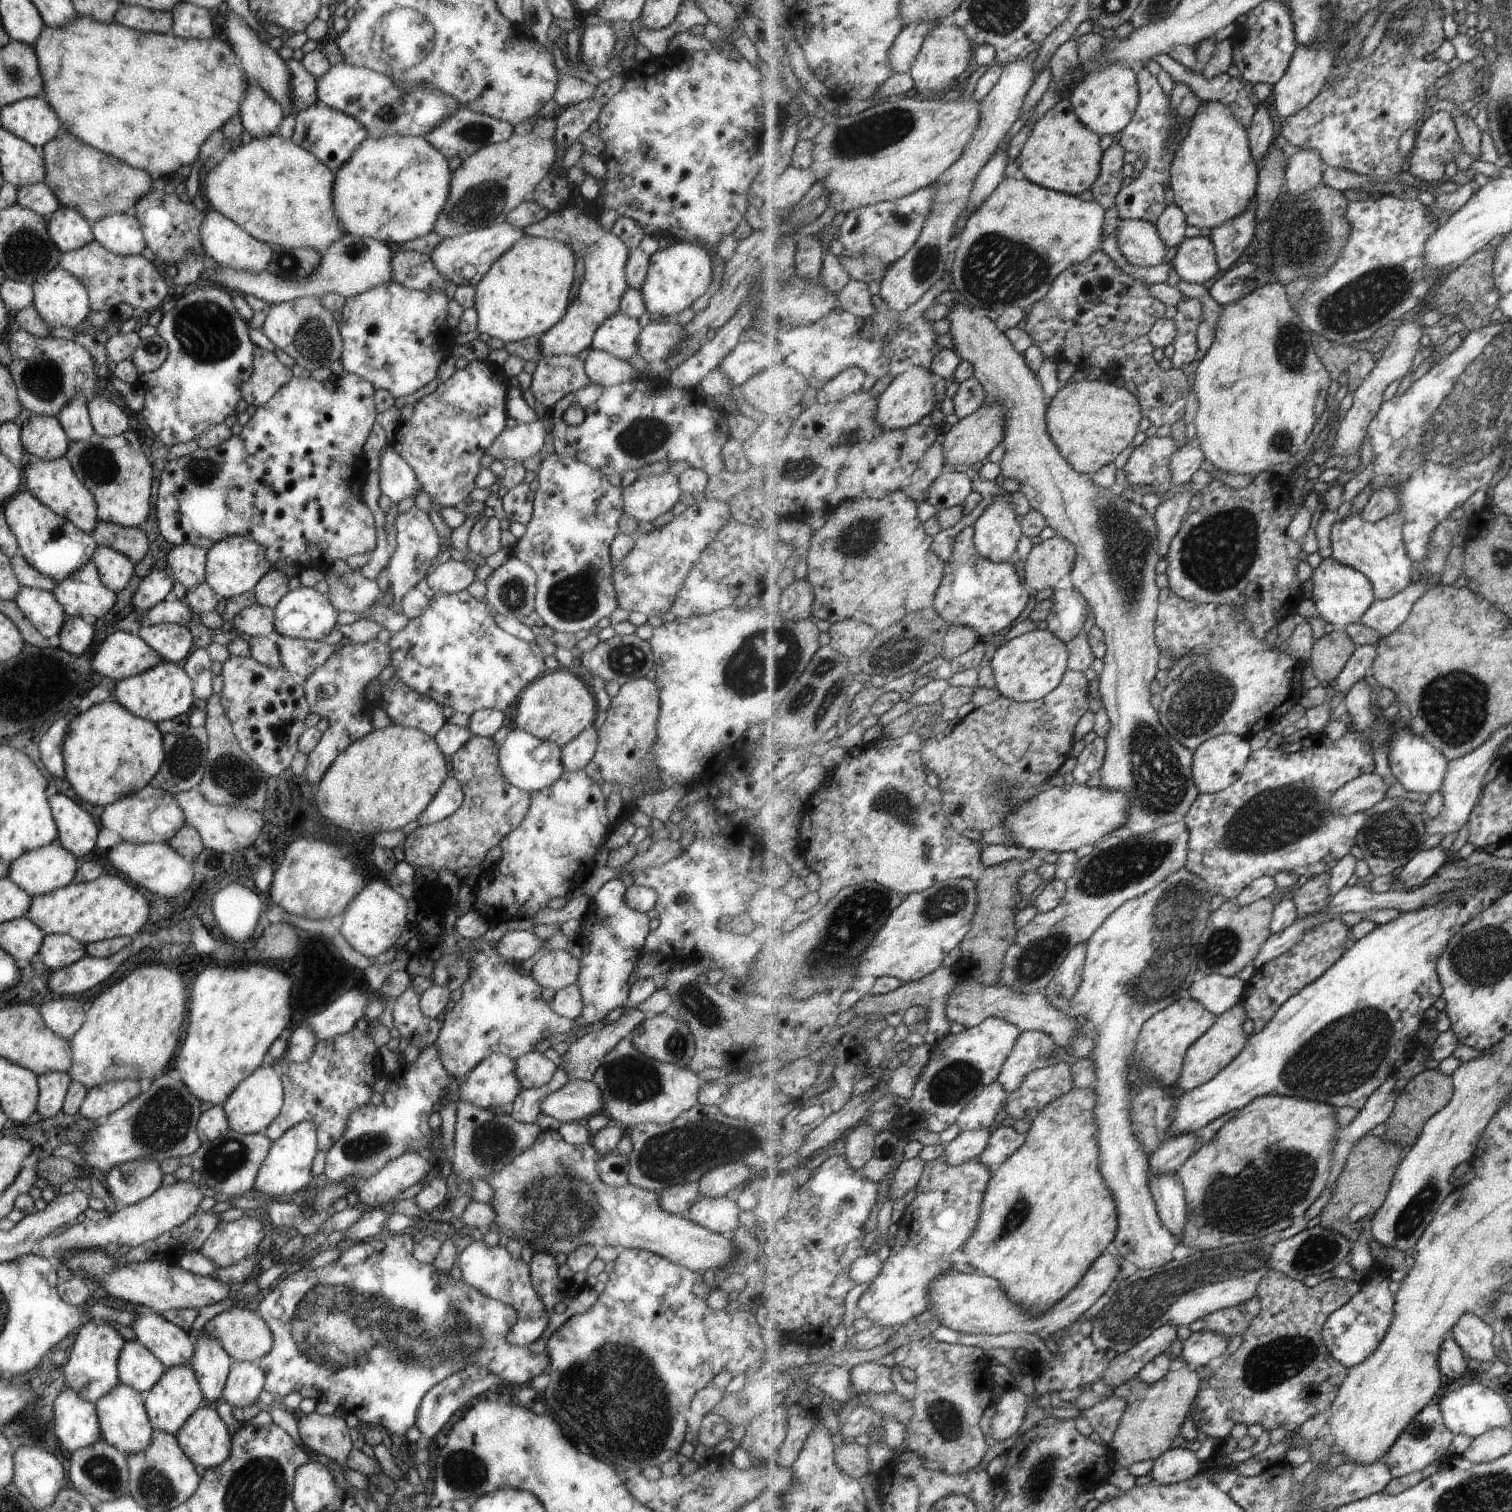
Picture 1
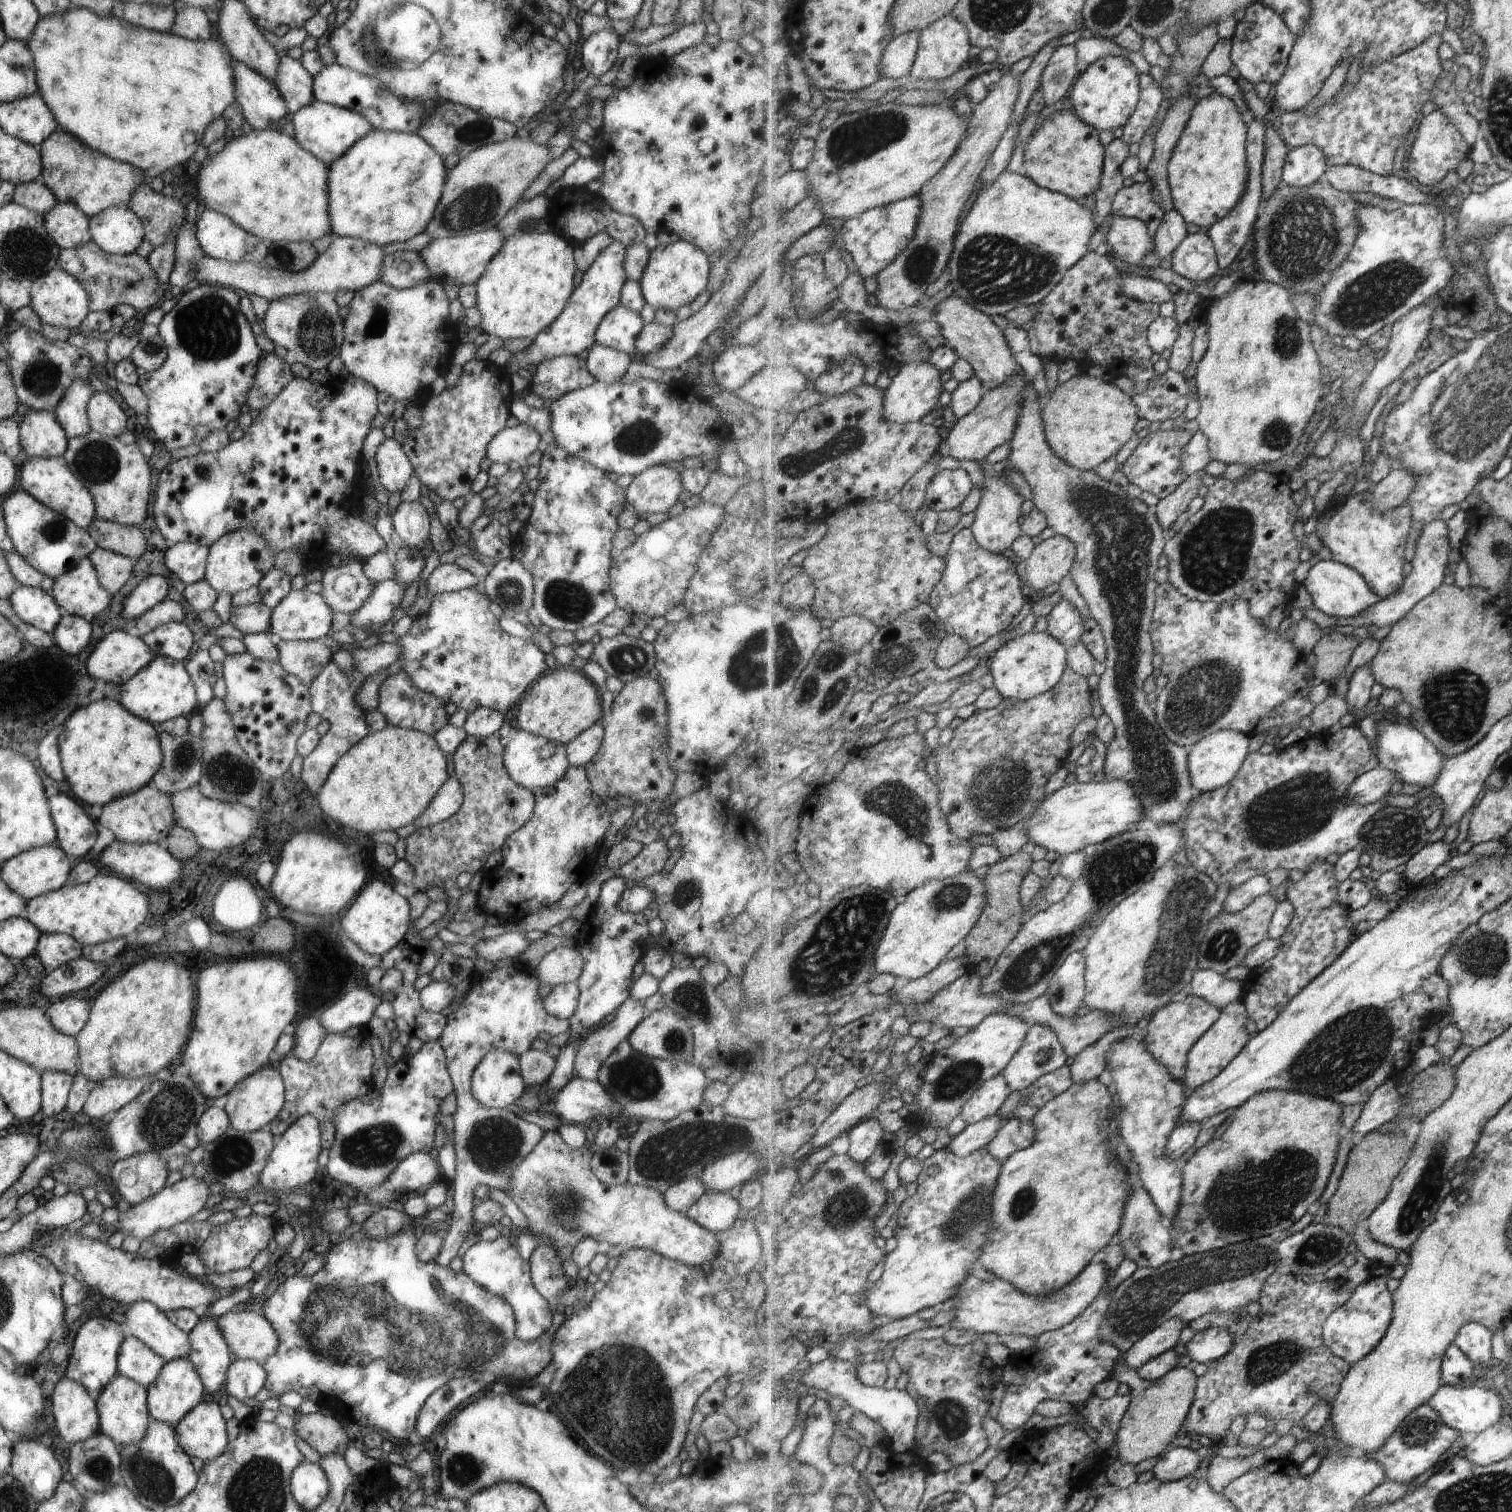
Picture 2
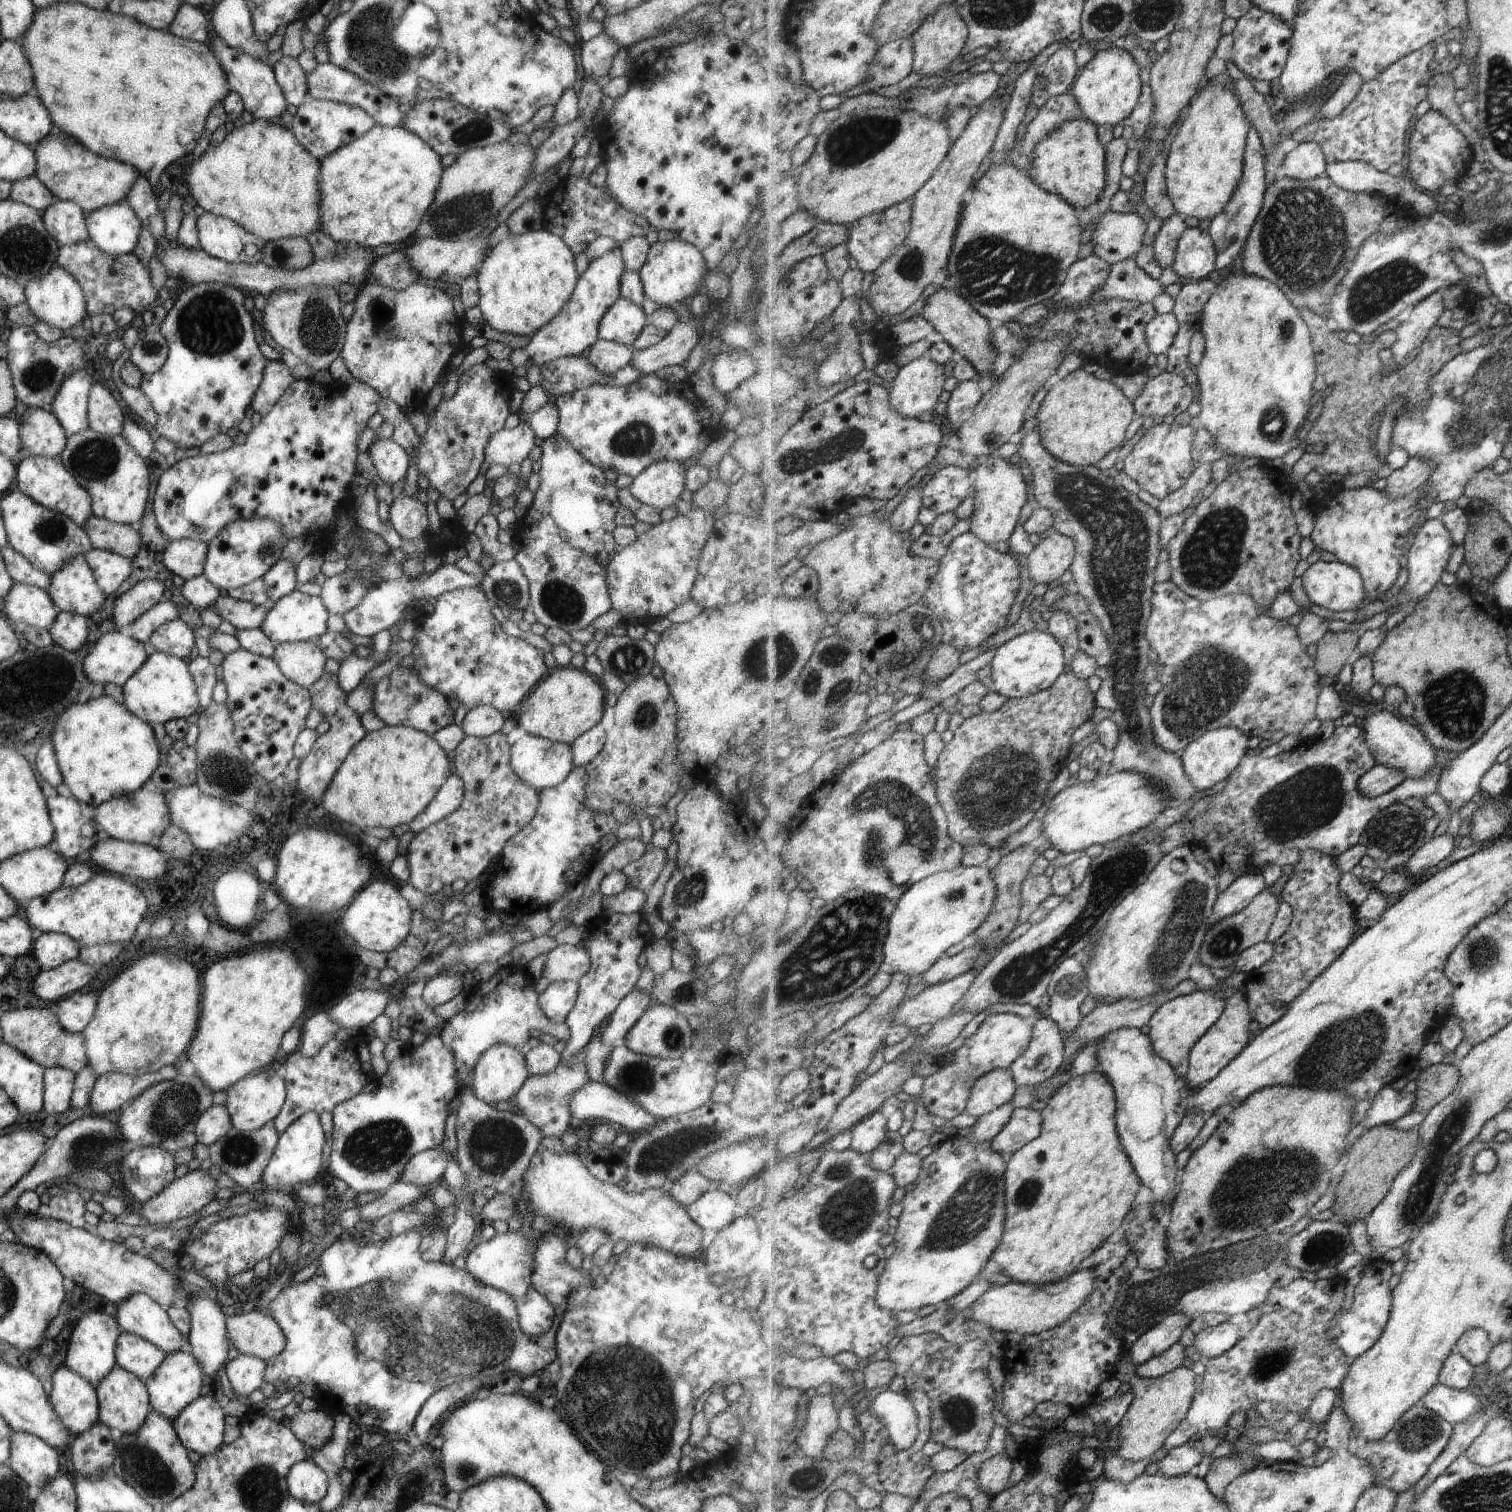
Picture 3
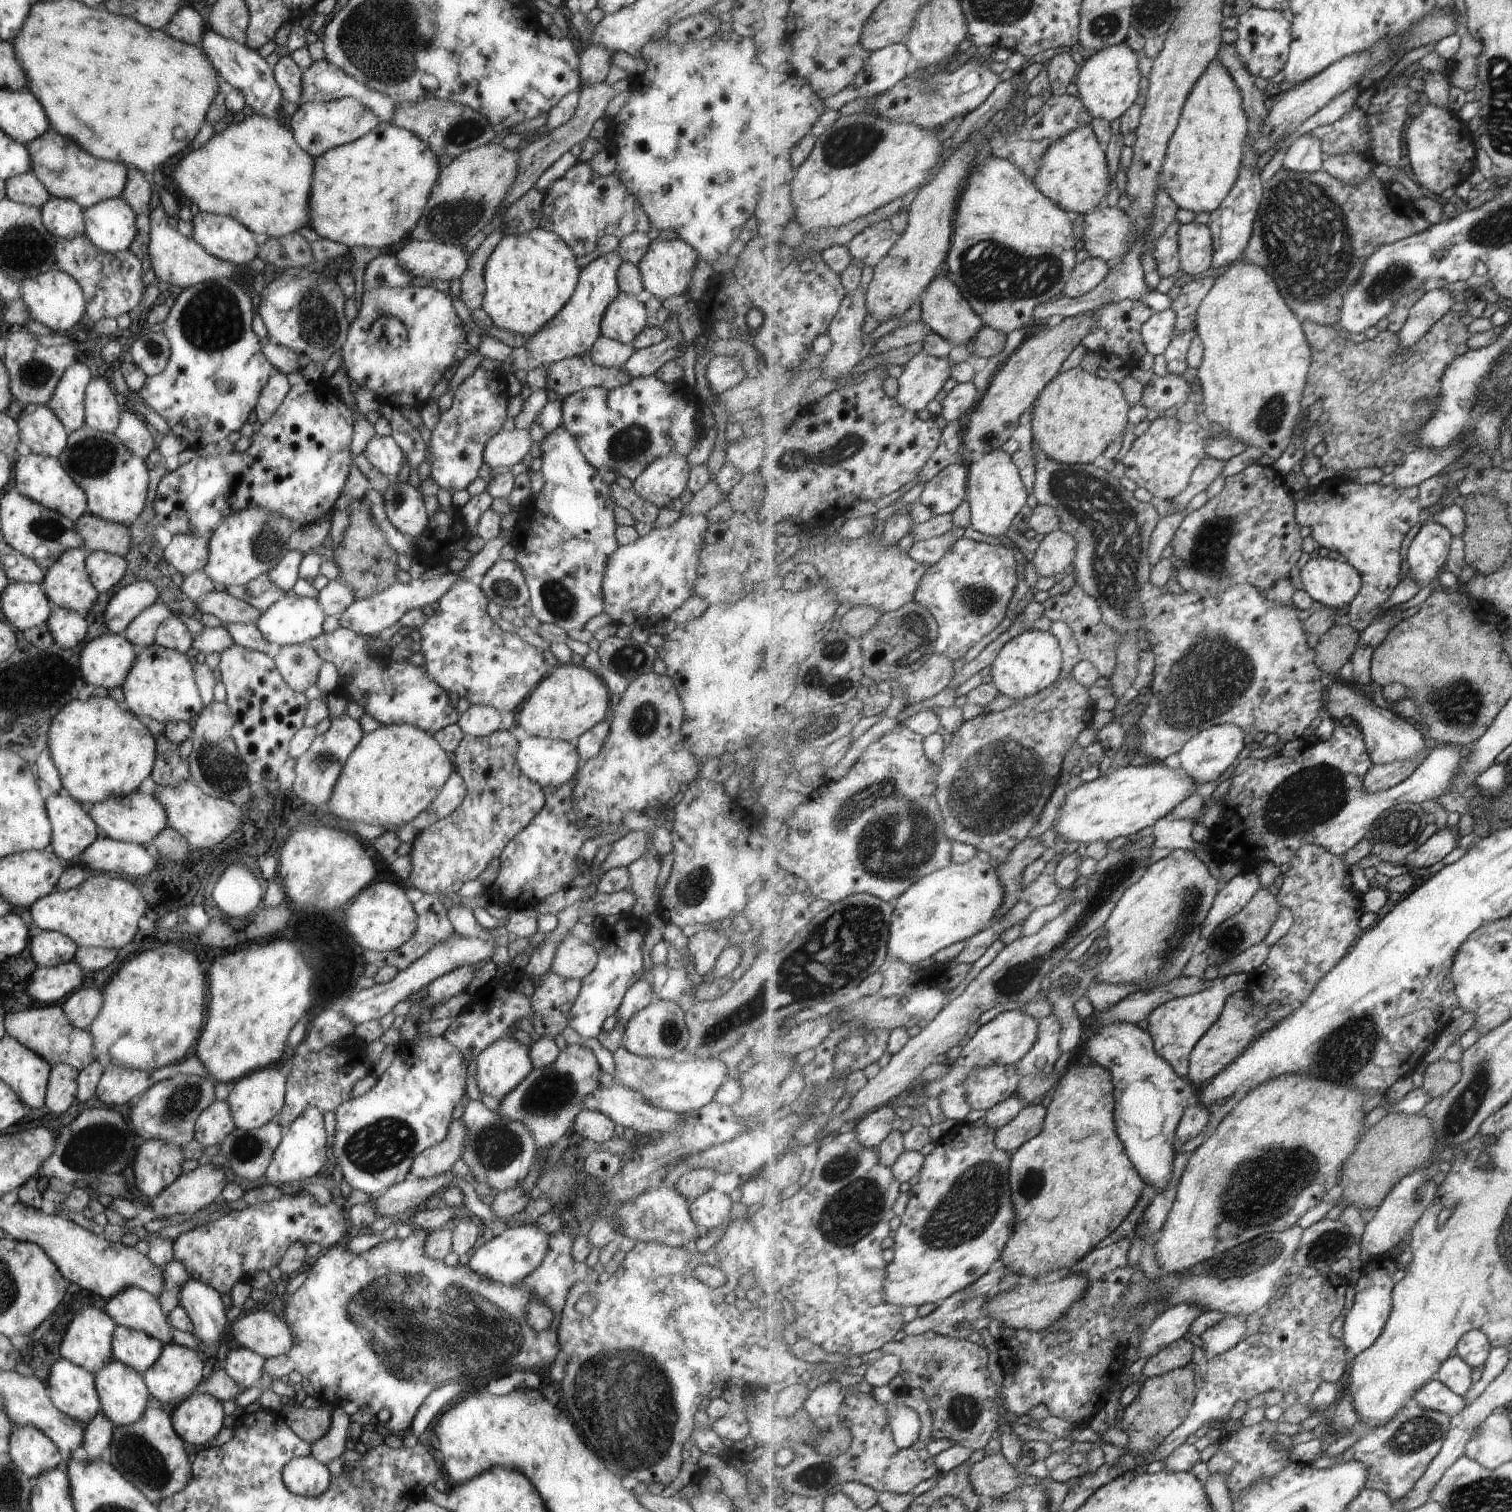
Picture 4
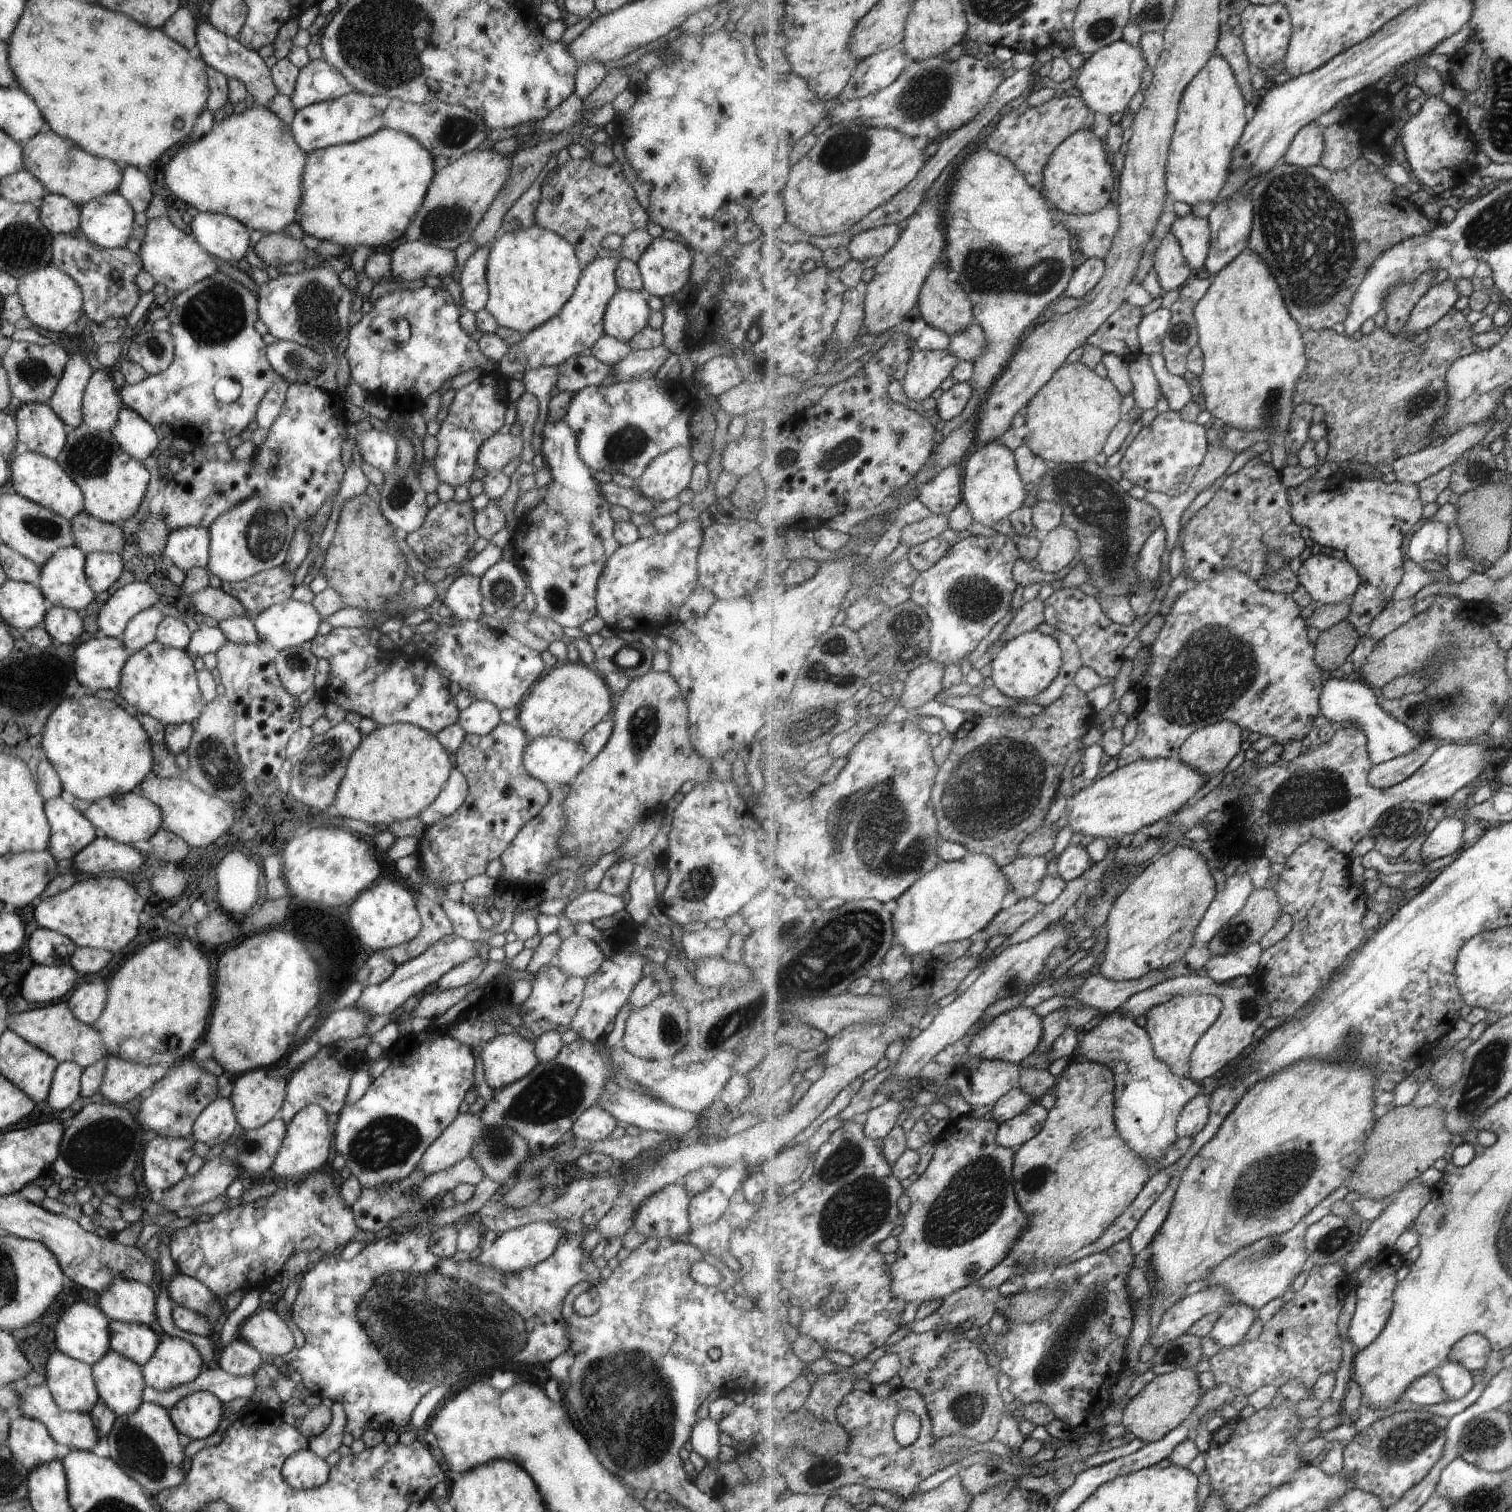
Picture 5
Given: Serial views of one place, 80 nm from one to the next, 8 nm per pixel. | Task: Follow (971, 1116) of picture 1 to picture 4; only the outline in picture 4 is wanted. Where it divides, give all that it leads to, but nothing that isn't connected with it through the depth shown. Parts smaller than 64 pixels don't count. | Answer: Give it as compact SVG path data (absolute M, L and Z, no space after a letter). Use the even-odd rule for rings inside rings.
M1015 1065L987 1066L979 1069L965 1082L968 1104L973 1110L989 1110L1014 1097L1019 1086L1020 1075Z

